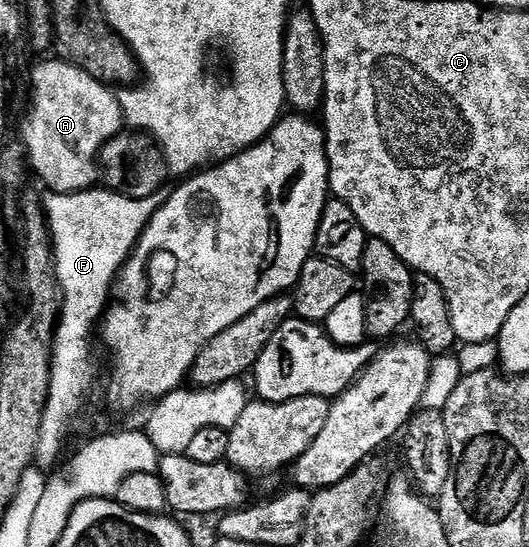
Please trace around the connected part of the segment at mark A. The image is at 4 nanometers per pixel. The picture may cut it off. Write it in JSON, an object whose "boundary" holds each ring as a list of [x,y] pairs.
{"boundary":[[[58,58],[50,59],[41,61],[31,72],[31,105],[27,108],[27,118],[23,122],[21,144],[26,151],[30,171],[43,179],[44,189],[53,192],[85,192],[94,189],[100,179],[99,151],[105,142],[124,131],[123,111],[118,95],[108,85],[85,74],[85,70],[76,64],[66,64]]]}

